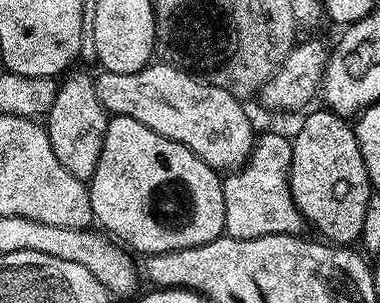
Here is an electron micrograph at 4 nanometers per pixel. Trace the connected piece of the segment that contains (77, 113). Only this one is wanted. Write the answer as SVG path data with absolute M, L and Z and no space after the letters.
M73 71L61 80L63 83L57 84L54 100L44 116L44 126L50 138L52 153L56 153L56 161L60 161L60 165L64 165L64 169L68 169L68 173L72 173L77 179L89 181L100 161L108 112L102 108L96 97L95 76Z

